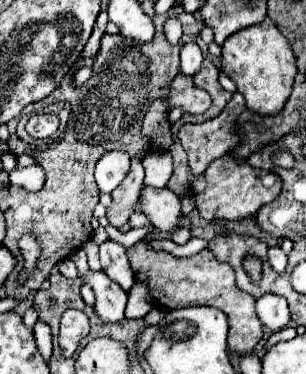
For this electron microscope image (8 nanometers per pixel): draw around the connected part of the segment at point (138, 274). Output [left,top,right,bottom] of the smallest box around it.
[127,241,263,355]

